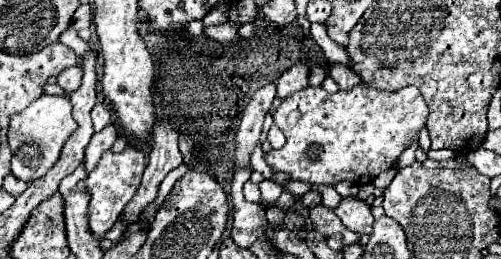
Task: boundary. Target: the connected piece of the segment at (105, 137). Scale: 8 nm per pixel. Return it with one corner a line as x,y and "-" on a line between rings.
109,124
105,130
93,134
93,138
91,138
91,142
85,150
85,168
87,168
87,172
91,172
97,166
101,154
113,146
117,136
119,136
119,132
117,132
117,126
113,126
113,124

